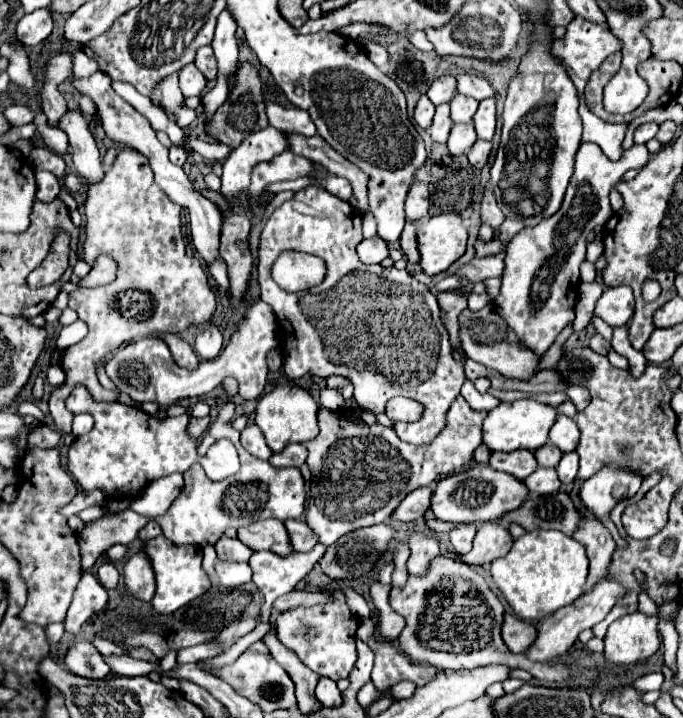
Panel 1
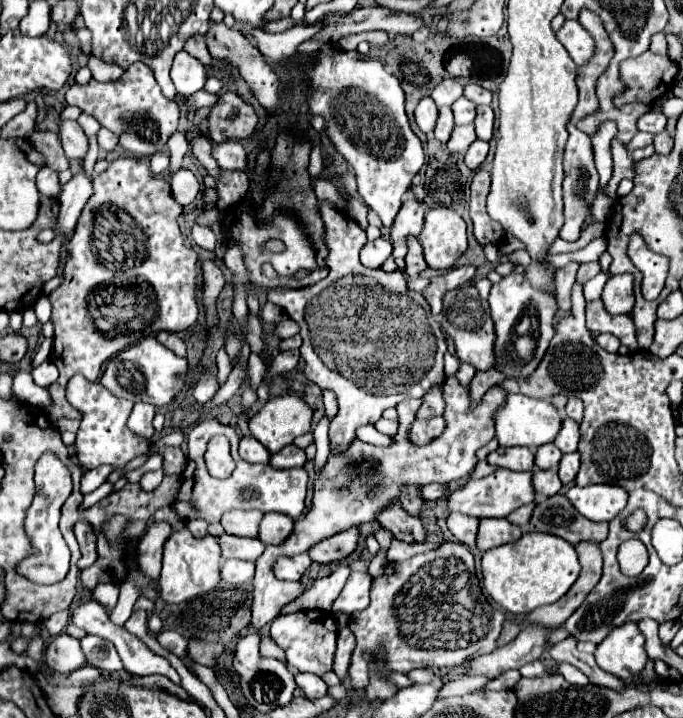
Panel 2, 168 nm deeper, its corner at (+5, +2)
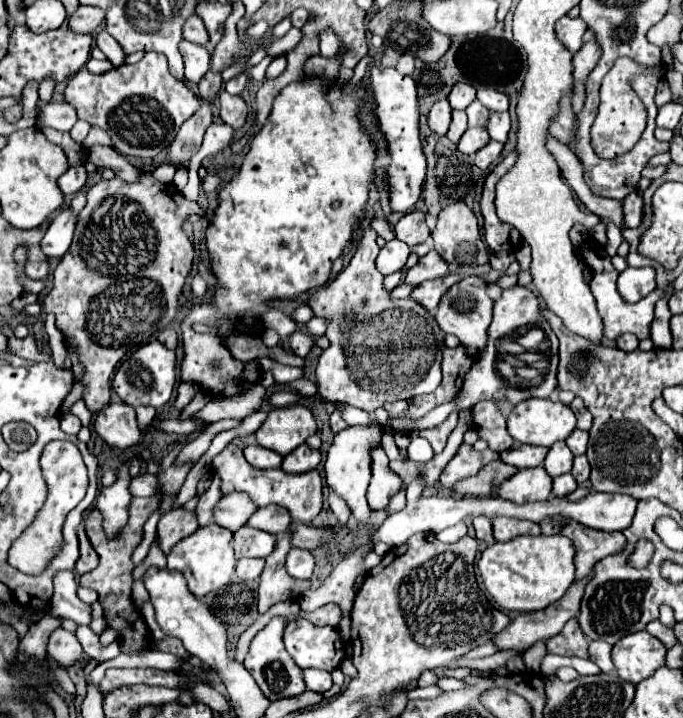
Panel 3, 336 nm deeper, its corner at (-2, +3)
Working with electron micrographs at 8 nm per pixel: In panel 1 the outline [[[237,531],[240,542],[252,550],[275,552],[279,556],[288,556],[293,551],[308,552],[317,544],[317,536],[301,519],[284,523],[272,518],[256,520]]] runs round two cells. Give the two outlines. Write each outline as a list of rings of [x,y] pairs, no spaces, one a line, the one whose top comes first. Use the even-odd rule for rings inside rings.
[[[272,518],[256,520],[237,528],[237,531],[240,542],[252,550],[275,552],[279,556],[288,556],[293,552],[286,528],[280,520]]]
[[[288,519],[283,524],[286,528],[292,551],[308,552],[317,544],[317,536],[305,524],[304,520]]]

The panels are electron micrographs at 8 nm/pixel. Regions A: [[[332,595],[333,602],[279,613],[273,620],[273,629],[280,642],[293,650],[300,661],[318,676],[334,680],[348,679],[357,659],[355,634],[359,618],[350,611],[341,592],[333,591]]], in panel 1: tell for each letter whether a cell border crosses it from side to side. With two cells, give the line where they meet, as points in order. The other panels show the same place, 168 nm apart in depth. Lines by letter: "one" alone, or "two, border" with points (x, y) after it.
A: one

